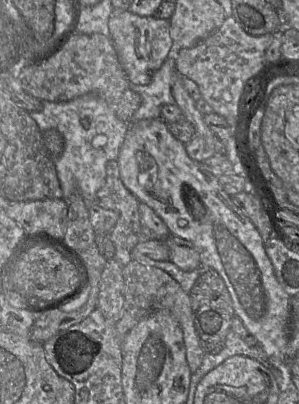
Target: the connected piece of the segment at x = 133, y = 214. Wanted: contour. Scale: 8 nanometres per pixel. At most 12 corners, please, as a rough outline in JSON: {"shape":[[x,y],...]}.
{"shape":[[117,160],[94,203],[118,214],[110,238],[116,257],[144,239],[140,201],[122,183]]}

